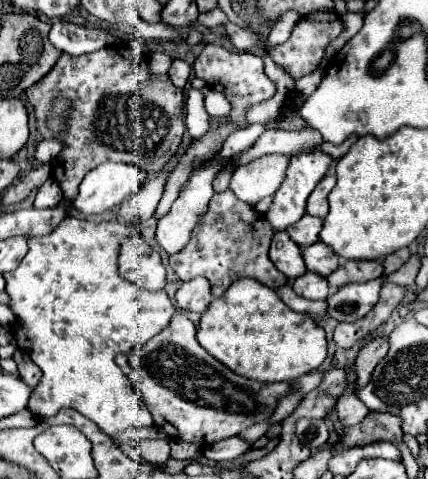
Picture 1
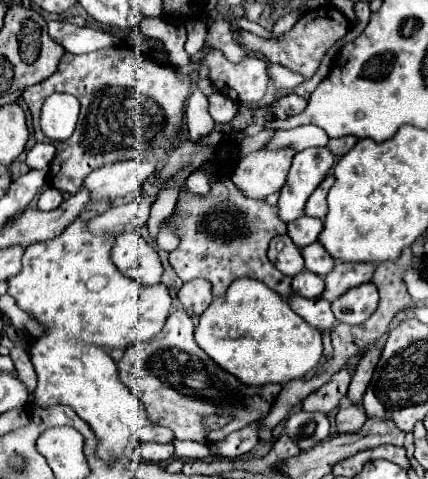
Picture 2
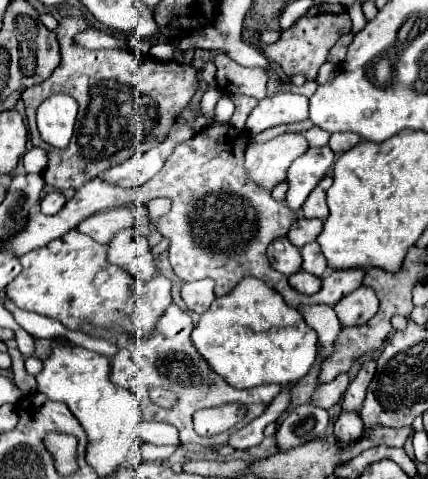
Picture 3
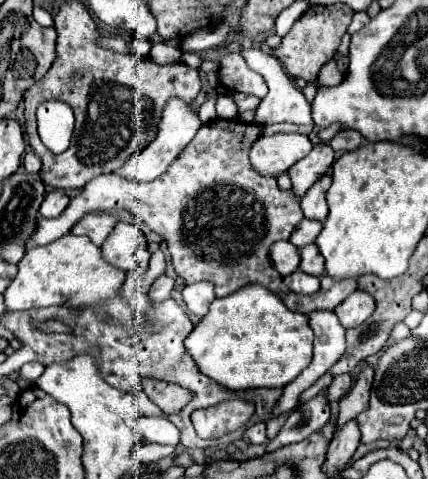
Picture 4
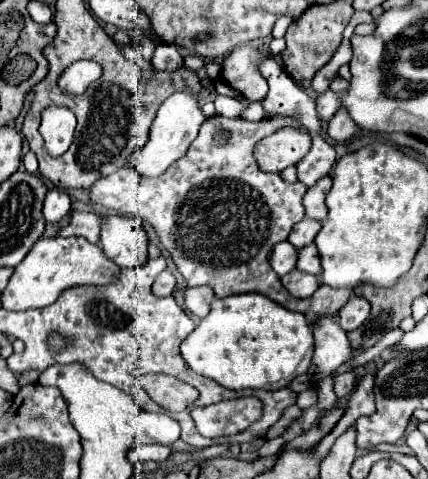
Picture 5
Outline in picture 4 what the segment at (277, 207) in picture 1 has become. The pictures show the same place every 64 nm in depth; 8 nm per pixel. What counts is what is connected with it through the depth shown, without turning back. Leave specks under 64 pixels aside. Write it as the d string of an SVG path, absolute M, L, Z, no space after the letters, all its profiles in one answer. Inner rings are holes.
M316 144L314 150L310 150L308 156L298 160L290 170L290 180L292 180L292 192L300 200L308 188L324 176L334 162L334 150L328 144Z

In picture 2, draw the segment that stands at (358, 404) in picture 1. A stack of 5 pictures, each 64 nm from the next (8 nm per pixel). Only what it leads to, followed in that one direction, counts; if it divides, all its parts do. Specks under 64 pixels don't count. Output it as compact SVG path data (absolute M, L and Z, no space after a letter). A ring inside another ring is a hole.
M344 402L336 414L336 428L338 432L356 432L356 428L364 424L364 420L366 420L366 412L360 404Z

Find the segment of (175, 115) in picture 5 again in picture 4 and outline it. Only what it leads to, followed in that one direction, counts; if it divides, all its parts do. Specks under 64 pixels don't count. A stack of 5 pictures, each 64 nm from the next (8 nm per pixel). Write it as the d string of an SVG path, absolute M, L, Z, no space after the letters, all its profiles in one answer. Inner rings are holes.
M172 98L164 108L164 116L162 116L162 124L160 124L160 132L156 140L148 148L144 148L144 152L138 152L132 158L128 158L126 164L116 170L116 174L120 178L136 178L142 182L150 182L158 178L162 172L166 172L168 164L182 152L182 148L196 136L200 126L202 126L202 120L198 118L198 114L192 112L192 108L186 102Z

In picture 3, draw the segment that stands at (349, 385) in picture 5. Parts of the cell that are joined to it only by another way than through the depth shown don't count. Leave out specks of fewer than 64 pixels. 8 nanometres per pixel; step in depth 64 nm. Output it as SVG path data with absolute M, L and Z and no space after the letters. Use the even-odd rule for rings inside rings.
M340 374L336 376L332 382L324 384L324 386L318 386L310 398L310 404L318 406L318 408L324 408L324 410L330 410L332 406L336 406L340 402L340 398L344 396L346 388L350 384L350 378L348 374Z

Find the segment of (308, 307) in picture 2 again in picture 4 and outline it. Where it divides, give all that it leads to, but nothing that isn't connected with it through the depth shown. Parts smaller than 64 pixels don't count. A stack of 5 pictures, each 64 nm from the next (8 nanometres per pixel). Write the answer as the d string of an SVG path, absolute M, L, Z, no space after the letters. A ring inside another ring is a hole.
M312 310L308 314L310 326L314 328L314 360L292 384L284 386L284 394L272 408L272 418L278 418L298 406L298 396L310 388L326 370L344 354L344 332L334 310ZM260 420L258 424L250 426L250 428L242 434L242 440L244 440L244 442L248 442L248 444L264 444L264 442L268 442L268 438L266 438L264 430L266 430L266 422L264 422L264 420Z

